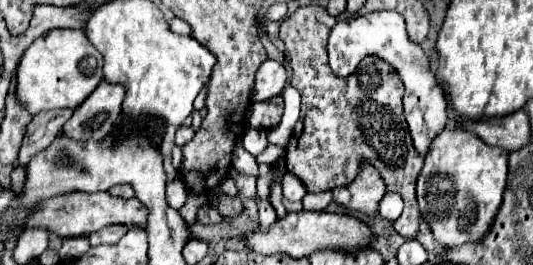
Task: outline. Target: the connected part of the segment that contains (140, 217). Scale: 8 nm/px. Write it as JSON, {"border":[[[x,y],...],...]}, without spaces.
{"border":[[[66,193],[66,195],[58,195],[52,199],[46,199],[36,211],[34,215],[26,221],[26,227],[44,227],[60,237],[86,237],[94,231],[100,231],[102,227],[108,225],[136,225],[136,227],[146,227],[148,221],[148,209],[136,199],[120,199],[120,197],[112,197],[110,193]]]}

